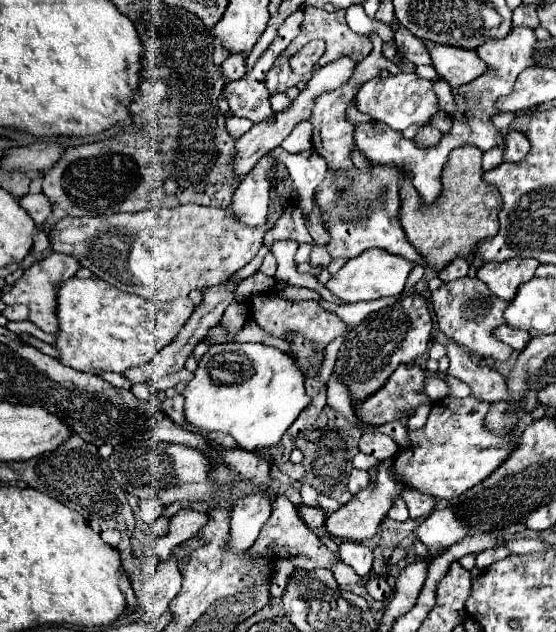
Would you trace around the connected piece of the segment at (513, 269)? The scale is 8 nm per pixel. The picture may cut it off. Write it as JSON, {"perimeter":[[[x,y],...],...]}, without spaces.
{"perimeter":[[[511,258],[505,262],[487,262],[477,272],[477,278],[483,280],[497,298],[511,302],[517,286],[531,280],[535,276],[537,266],[539,262],[535,262],[533,258],[527,258],[527,260]]]}

